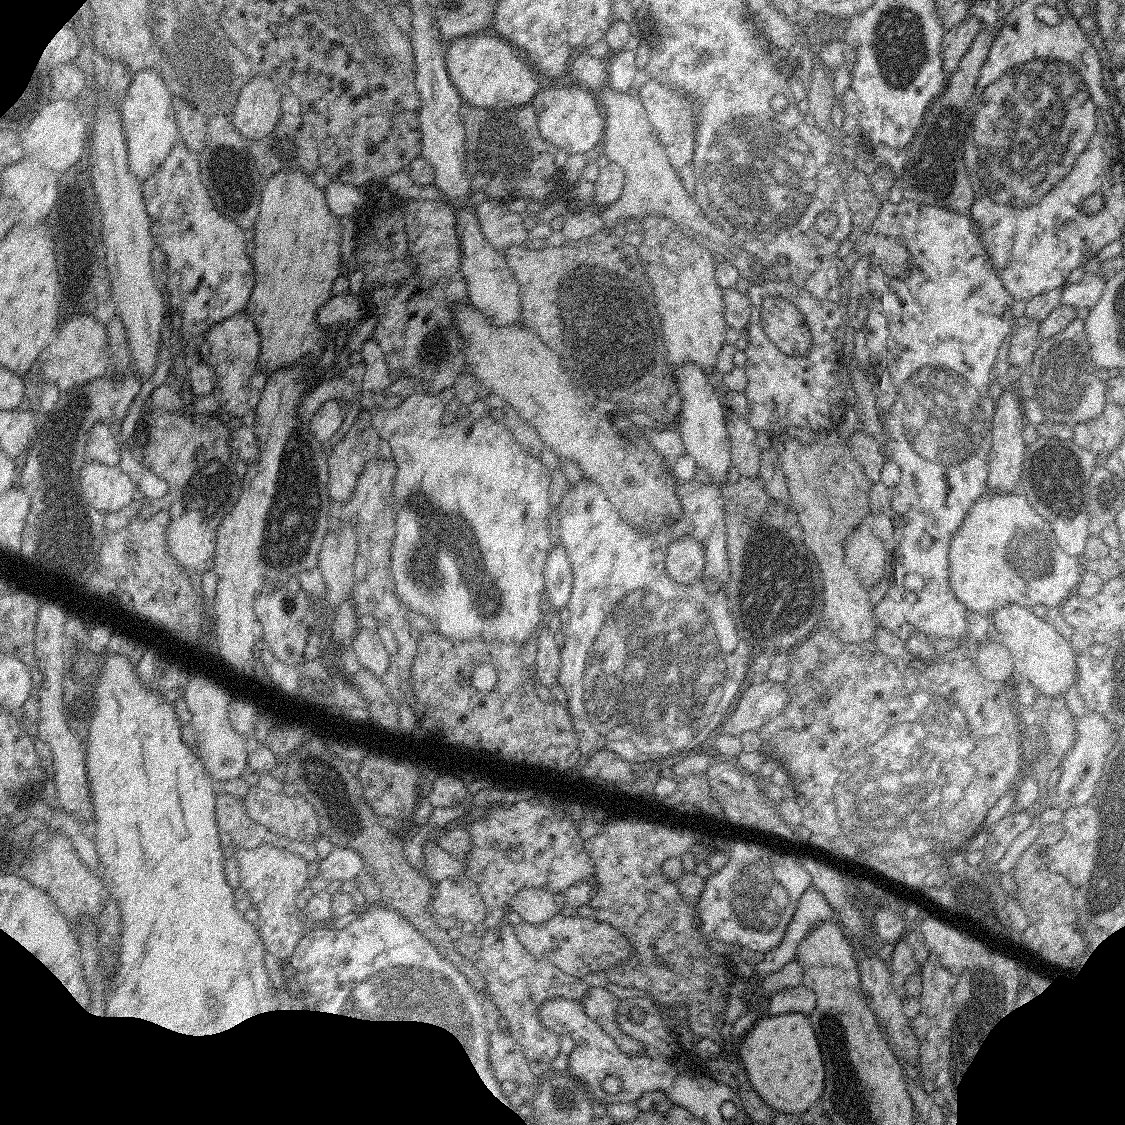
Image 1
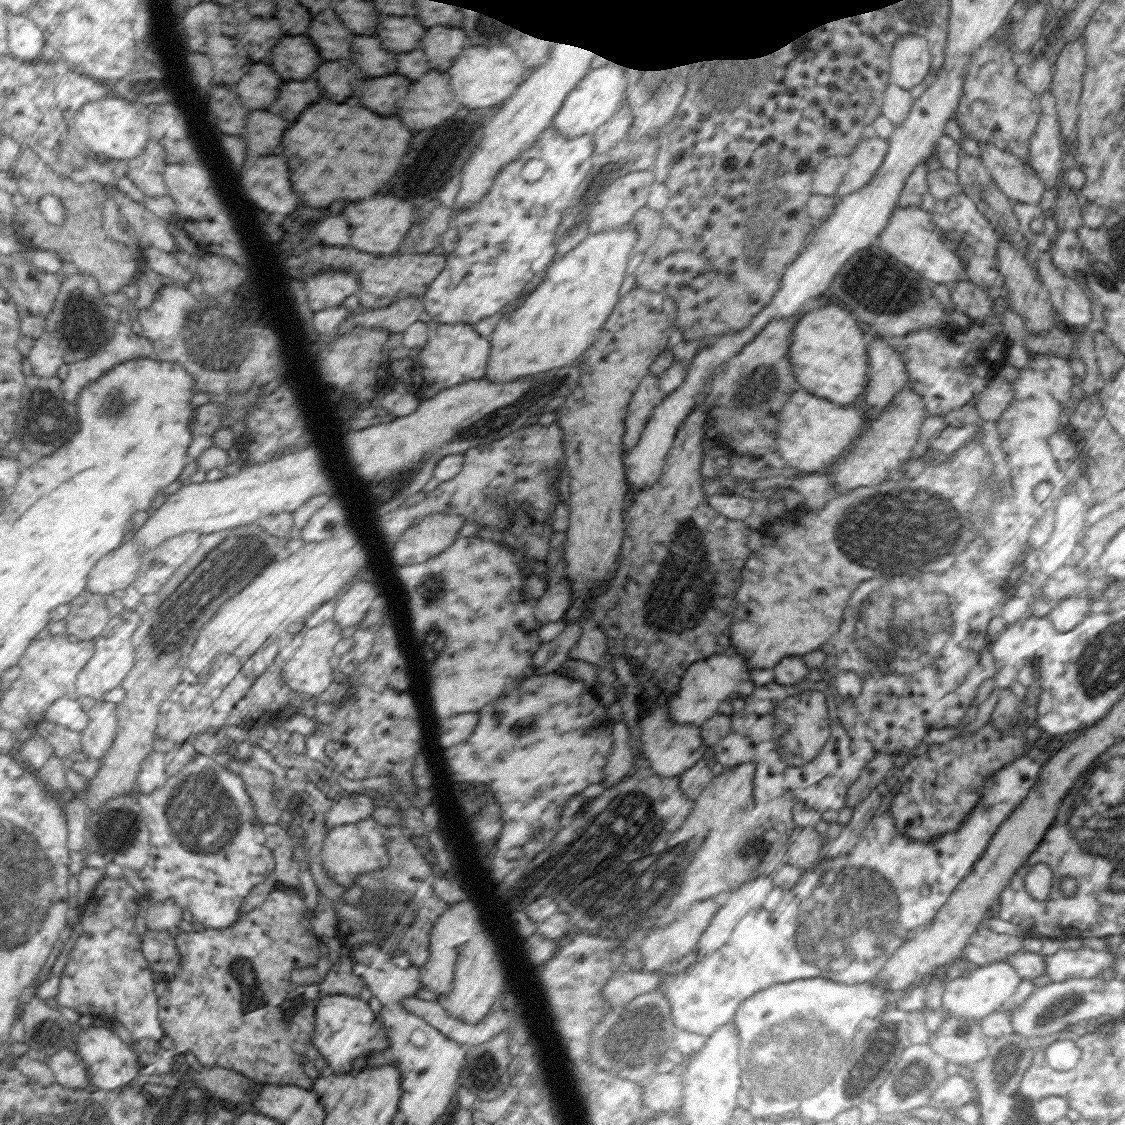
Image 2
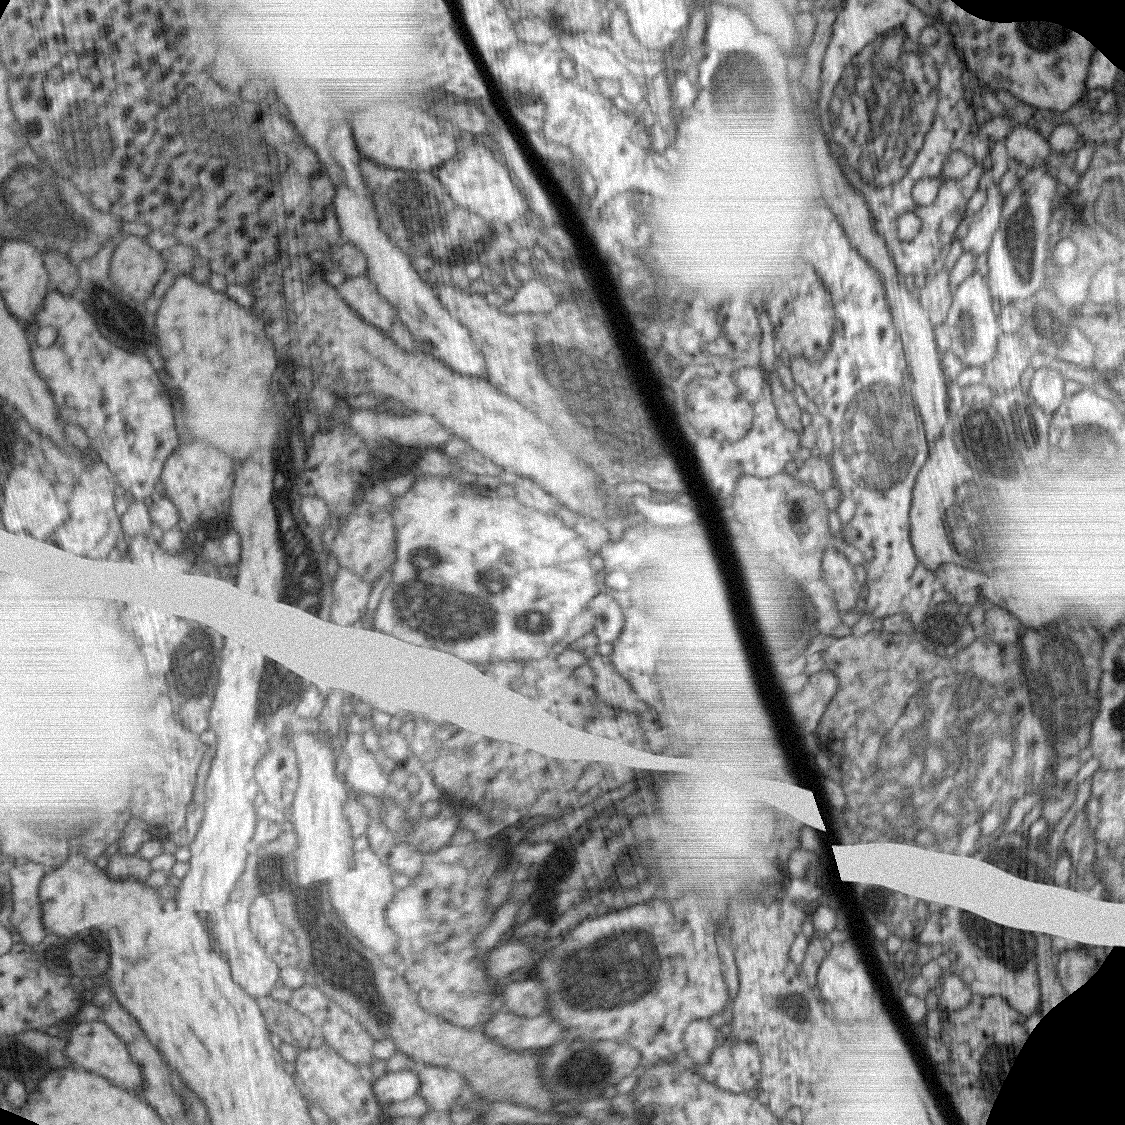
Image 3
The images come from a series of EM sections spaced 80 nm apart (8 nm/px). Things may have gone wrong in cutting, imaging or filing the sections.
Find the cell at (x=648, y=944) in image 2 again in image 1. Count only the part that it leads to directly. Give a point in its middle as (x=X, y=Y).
(x=866, y=554)

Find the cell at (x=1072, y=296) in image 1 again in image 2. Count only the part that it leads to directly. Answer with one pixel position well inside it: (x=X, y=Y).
(x=1061, y=965)

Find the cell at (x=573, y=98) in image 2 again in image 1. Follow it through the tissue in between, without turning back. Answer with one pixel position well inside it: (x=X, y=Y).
(x=151, y=123)

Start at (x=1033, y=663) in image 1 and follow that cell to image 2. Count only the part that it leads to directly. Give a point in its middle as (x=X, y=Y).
(x=711, y=1086)

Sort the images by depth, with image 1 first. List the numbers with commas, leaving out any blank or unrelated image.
1, 3, 2

